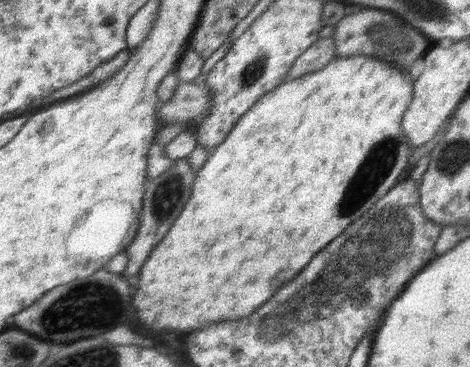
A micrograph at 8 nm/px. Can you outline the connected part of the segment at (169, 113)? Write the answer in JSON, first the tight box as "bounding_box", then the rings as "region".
{"bounding_box":[155,82,214,126],"region":[[[181,82],[172,99],[165,104],[161,103],[162,107],[155,115],[166,126],[185,122],[186,119],[192,120],[194,117],[199,121],[212,111],[212,101],[214,100],[207,85]]]}

